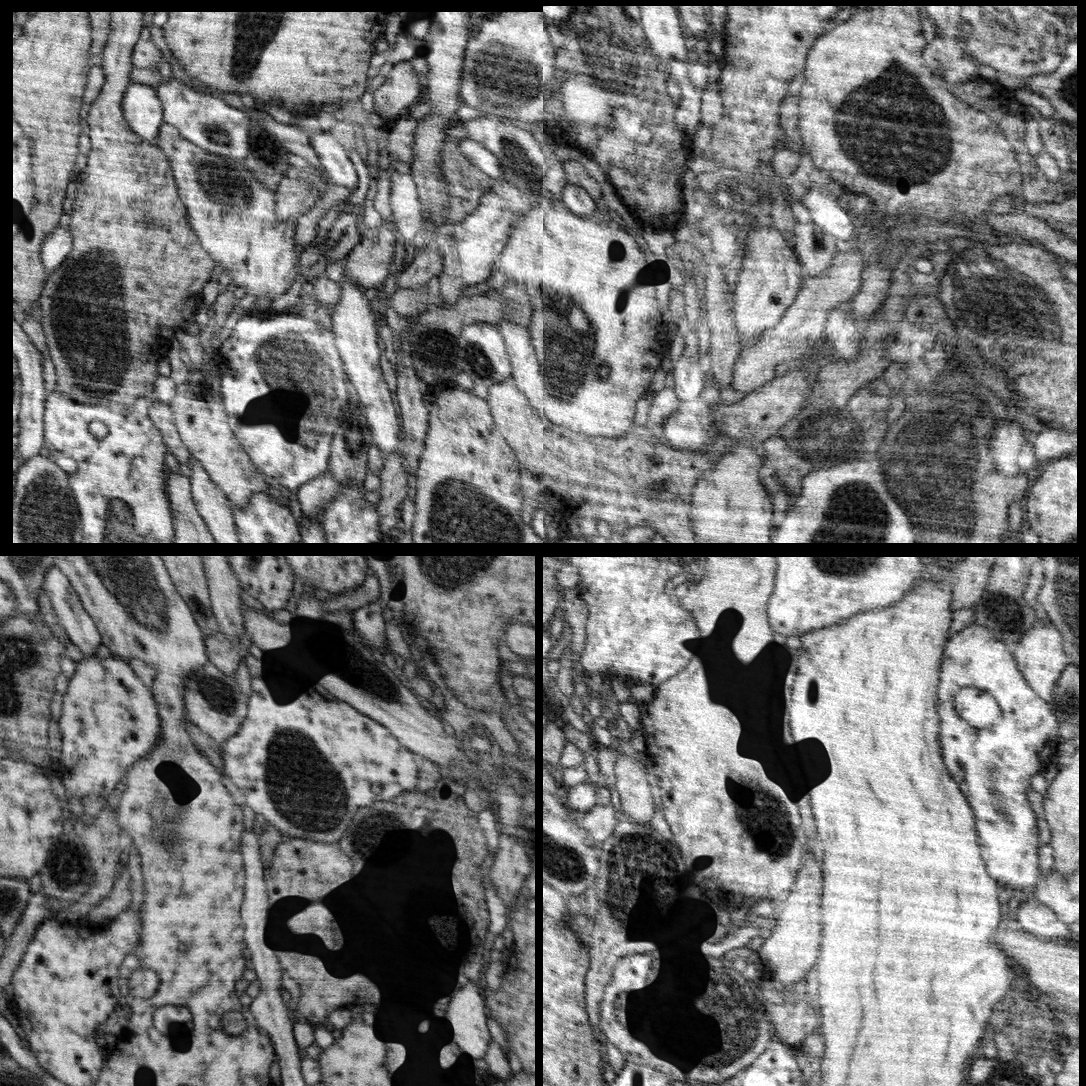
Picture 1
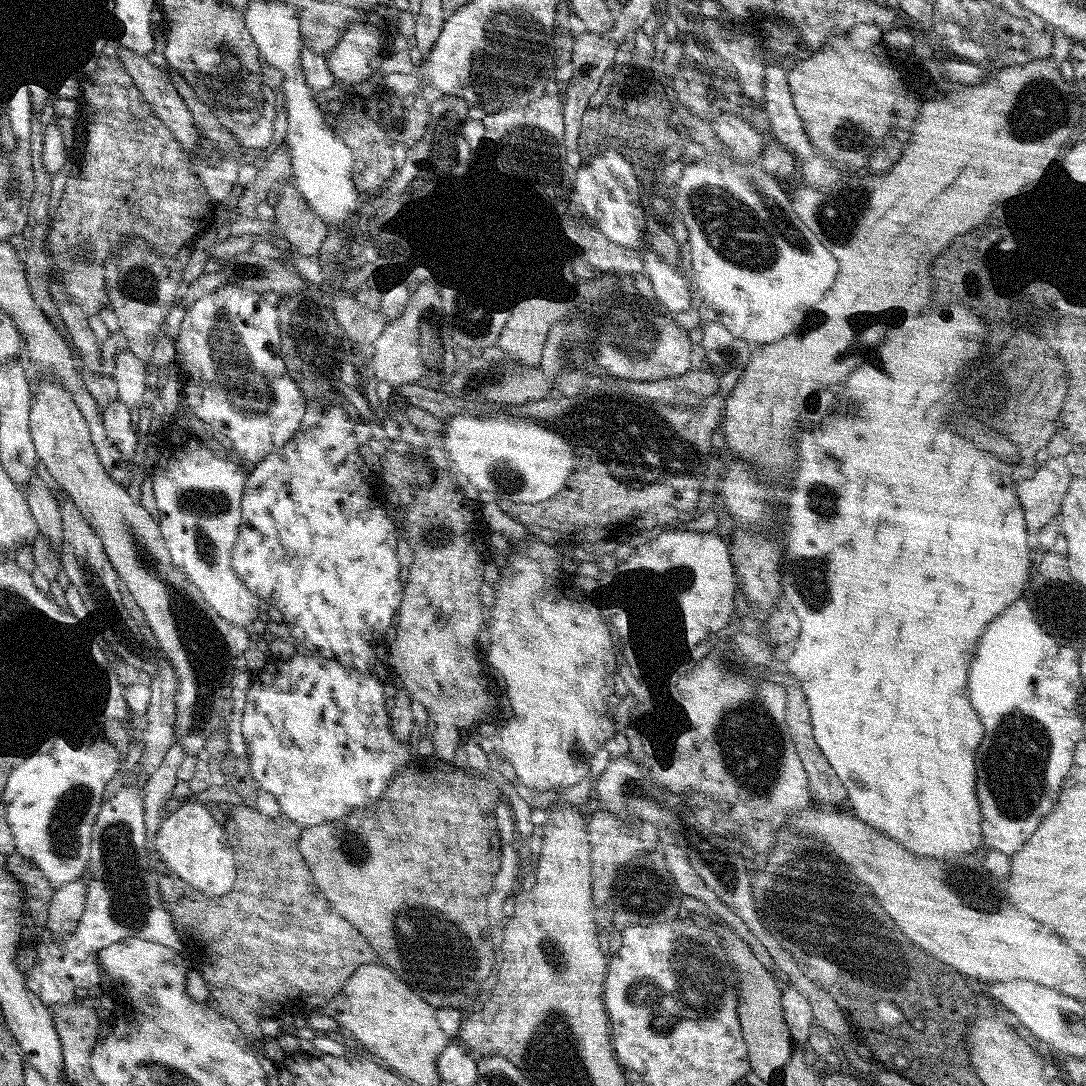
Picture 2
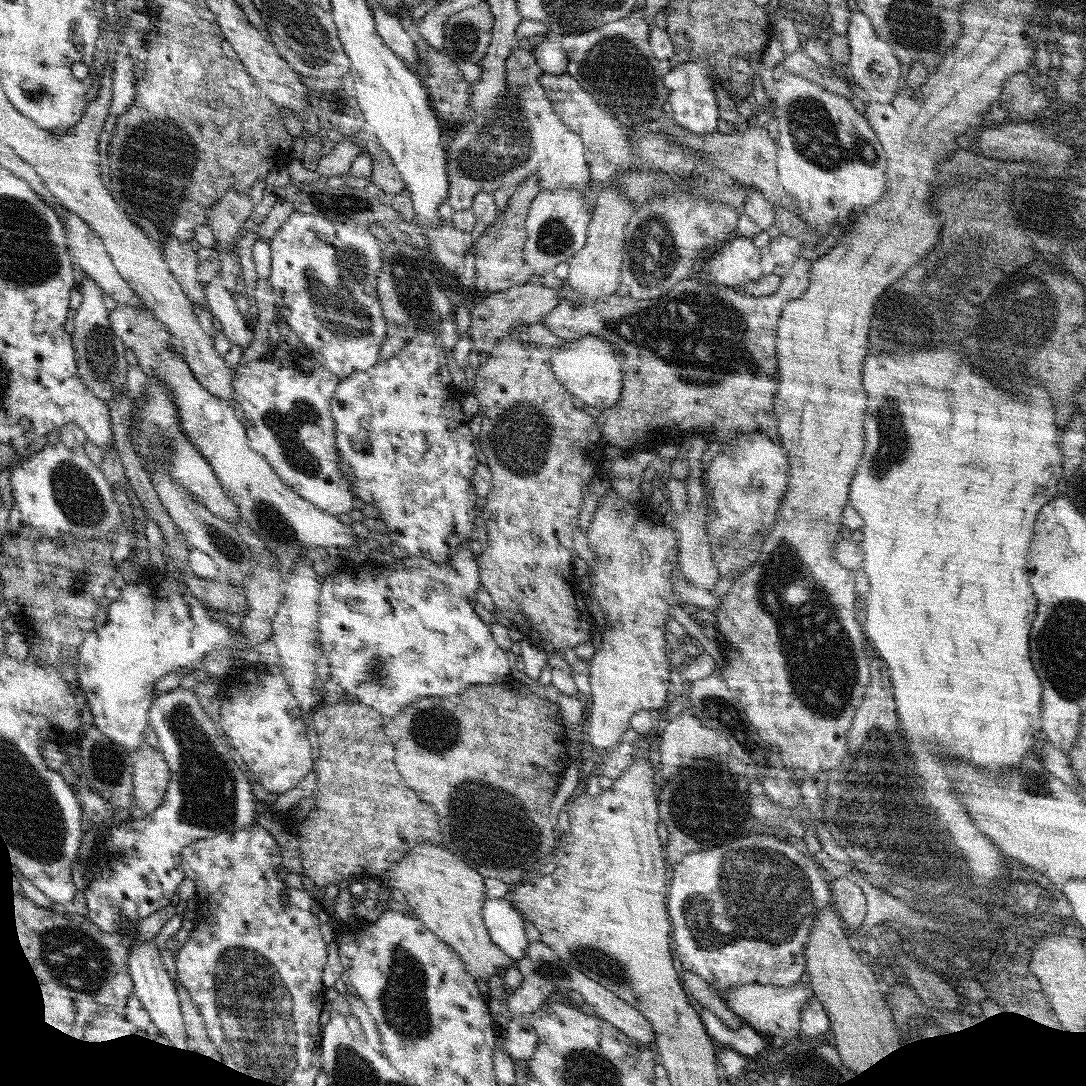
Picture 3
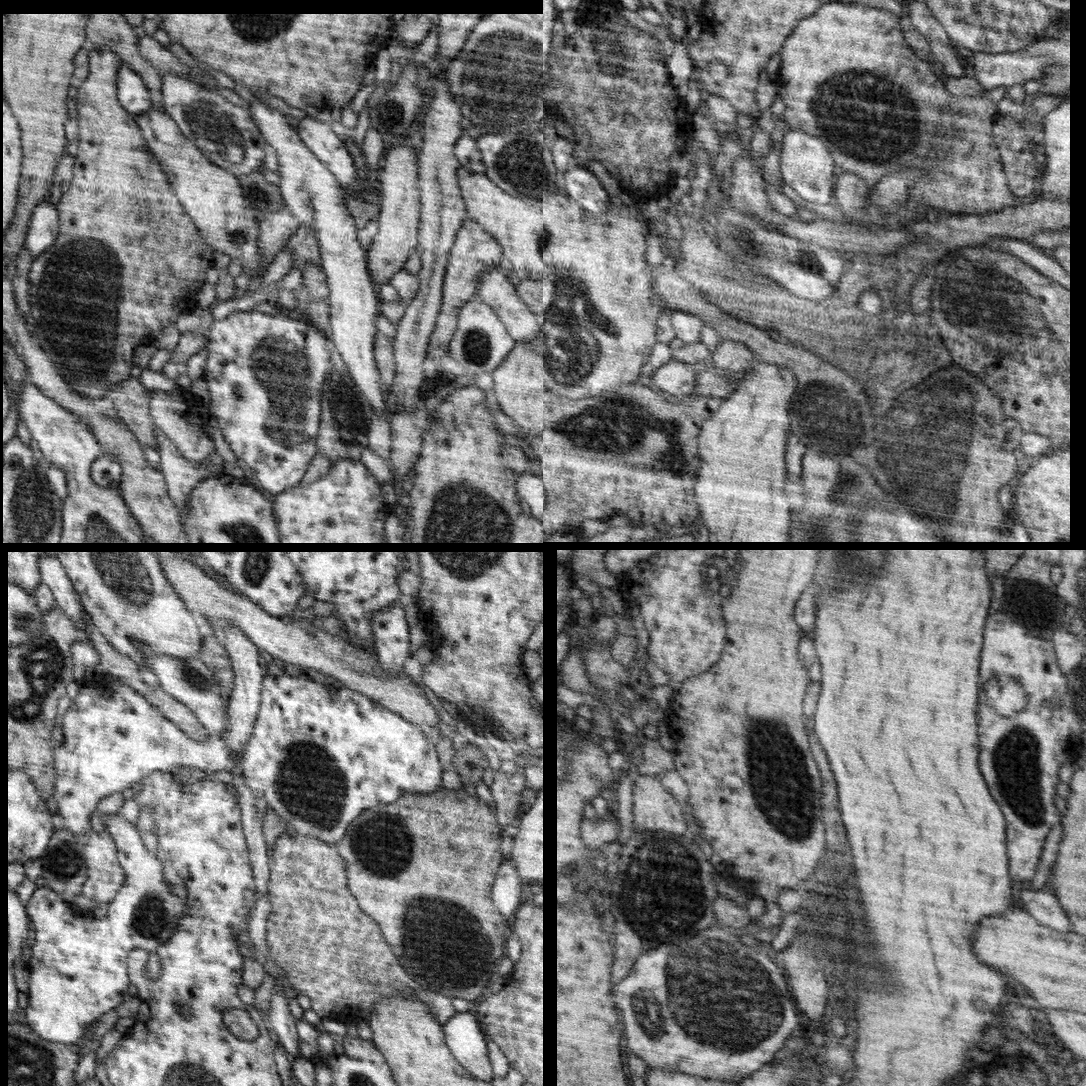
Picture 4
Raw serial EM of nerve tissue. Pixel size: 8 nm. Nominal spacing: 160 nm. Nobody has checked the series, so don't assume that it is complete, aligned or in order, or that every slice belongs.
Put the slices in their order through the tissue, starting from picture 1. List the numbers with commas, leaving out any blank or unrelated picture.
1, 4, 3, 2

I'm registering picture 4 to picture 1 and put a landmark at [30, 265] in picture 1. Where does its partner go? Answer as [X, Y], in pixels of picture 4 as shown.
[16, 262]

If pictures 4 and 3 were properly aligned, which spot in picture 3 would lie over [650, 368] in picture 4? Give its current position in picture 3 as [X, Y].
[732, 269]

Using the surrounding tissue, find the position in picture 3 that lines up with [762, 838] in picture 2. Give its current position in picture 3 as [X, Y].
[820, 745]

